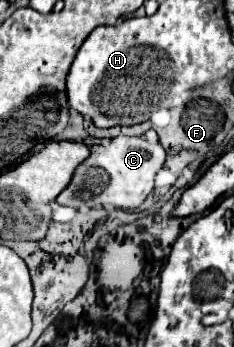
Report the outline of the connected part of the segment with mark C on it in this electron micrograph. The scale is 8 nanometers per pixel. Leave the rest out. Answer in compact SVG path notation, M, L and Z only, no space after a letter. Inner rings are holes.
M118 136L110 144L98 144L90 150L92 154L84 164L80 164L68 190L64 190L60 198L56 198L56 202L74 208L82 208L88 202L114 204L118 208L138 208L152 192L154 178L162 170L168 156L168 150L160 142L150 144L144 138L128 136Z

